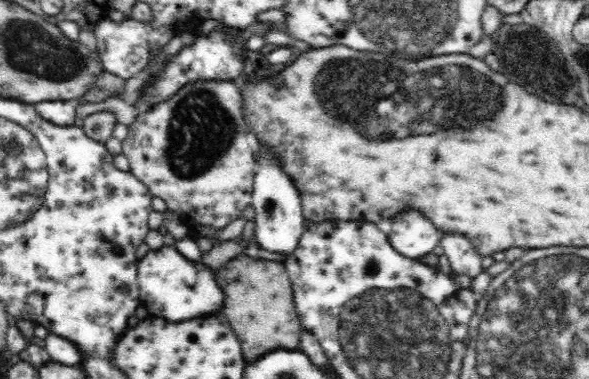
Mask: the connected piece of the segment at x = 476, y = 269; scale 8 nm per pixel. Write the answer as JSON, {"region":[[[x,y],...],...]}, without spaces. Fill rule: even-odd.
{"region":[[[443,235],[440,239],[441,247],[451,264],[452,276],[467,275],[471,279],[477,278],[483,271],[481,257],[471,241],[461,235]]]}

